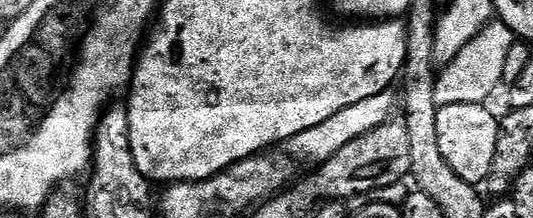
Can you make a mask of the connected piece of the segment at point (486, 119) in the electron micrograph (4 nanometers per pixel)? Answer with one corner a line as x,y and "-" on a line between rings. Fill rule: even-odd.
464,102
444,104
437,111
439,152
443,152
443,160
455,168
455,176
459,176
459,180
467,180
476,187
488,183
491,164
495,164
495,150
499,144
501,124
498,115
493,115
489,108
479,102

